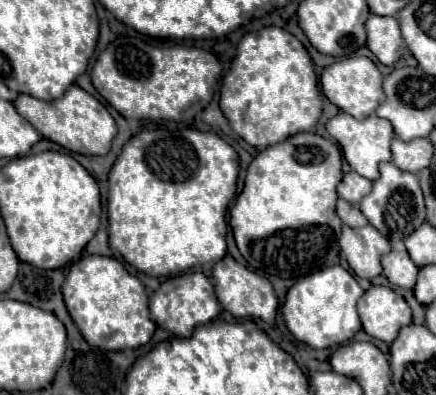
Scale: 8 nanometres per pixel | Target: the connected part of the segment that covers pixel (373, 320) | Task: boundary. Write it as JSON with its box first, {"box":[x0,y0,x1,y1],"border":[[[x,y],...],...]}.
{"box":[358,286,412,344],"border":[[[370,286],[358,300],[358,314],[362,328],[390,344],[402,326],[412,322],[412,312],[408,302],[388,286]]]}

